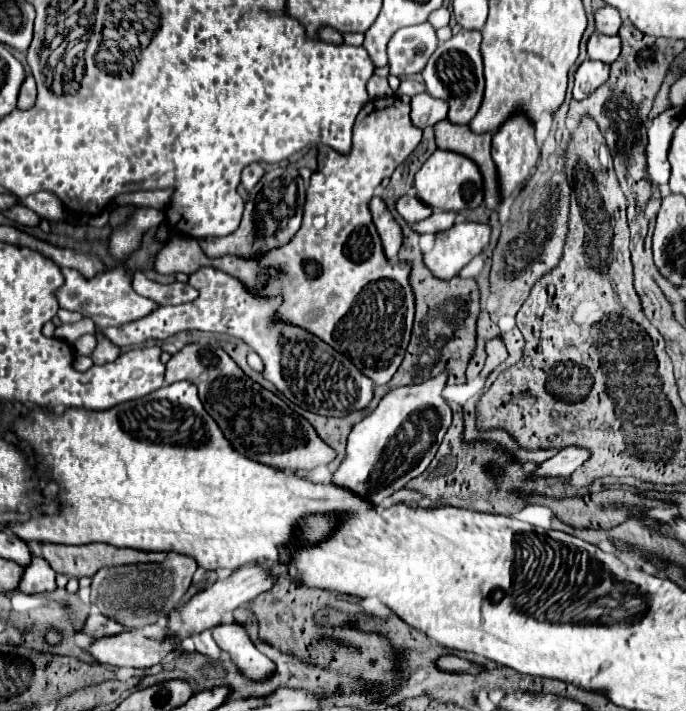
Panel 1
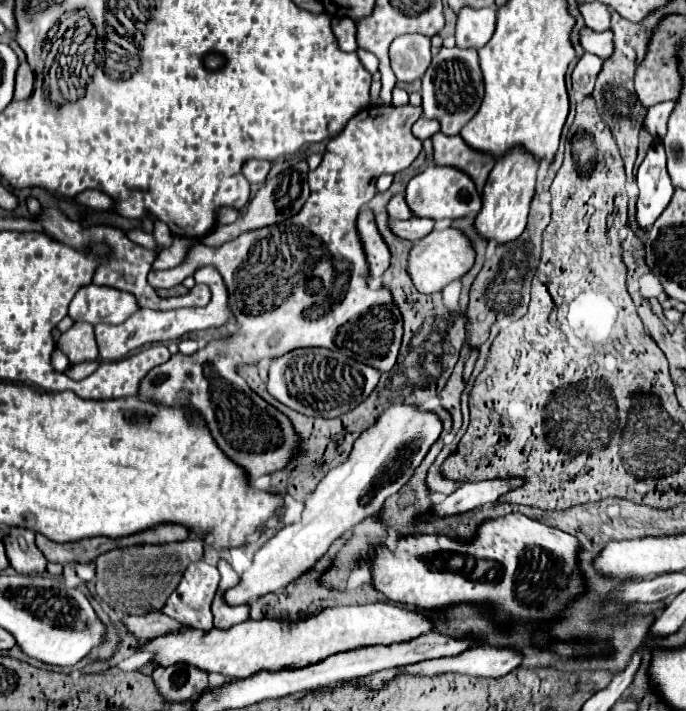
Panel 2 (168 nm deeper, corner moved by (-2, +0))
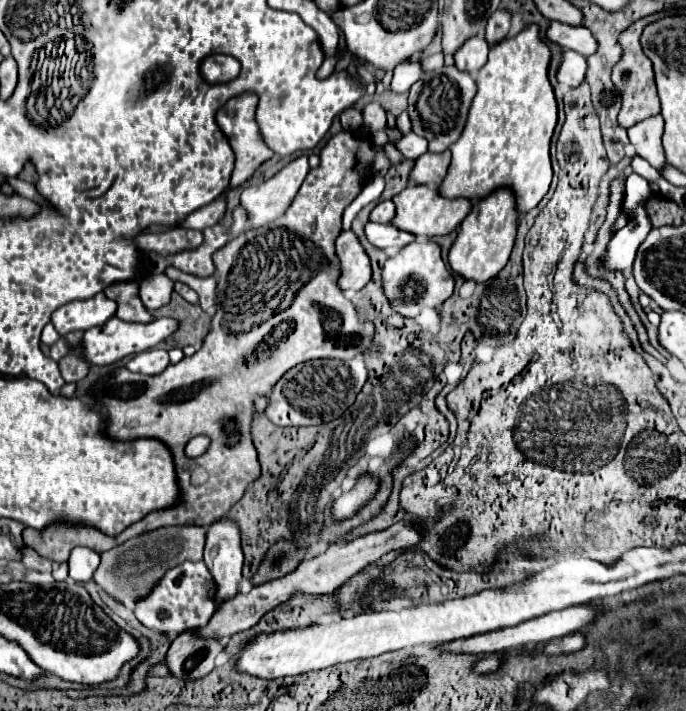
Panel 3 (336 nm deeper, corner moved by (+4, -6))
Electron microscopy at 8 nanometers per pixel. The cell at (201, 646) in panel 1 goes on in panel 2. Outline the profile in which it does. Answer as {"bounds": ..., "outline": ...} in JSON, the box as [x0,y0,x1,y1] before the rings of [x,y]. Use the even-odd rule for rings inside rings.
{"bounds":[162,562,220,632],"outline":[[[194,562],[184,572],[180,586],[172,592],[162,612],[184,626],[210,632],[214,628],[210,606],[216,596],[218,582],[220,574],[216,566],[210,566],[206,562]]]}

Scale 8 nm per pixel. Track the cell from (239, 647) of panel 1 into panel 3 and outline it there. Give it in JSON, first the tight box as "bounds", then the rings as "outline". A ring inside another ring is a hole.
{"bounds":[204,518,244,604],"outline":[[[220,518],[208,526],[204,562],[218,586],[216,604],[236,596],[238,582],[242,578],[244,554],[240,544],[240,528],[234,520]]]}

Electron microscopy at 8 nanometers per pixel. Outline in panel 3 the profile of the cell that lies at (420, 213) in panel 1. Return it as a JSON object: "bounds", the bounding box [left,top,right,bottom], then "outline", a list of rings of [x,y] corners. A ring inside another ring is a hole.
{"bounds":[370,200,394,224],"outline":[[[392,200],[380,202],[380,204],[370,212],[370,220],[372,220],[372,222],[388,224],[392,218],[394,218],[394,202],[392,202]]]}

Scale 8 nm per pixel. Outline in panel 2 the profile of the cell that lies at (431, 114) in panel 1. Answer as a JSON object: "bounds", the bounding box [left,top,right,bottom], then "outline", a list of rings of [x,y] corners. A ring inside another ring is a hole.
{"bounds":[414,118,440,140],"outline":[[[418,118],[416,120],[416,124],[414,124],[414,136],[416,138],[420,138],[420,140],[426,140],[426,138],[432,138],[436,132],[440,130],[440,122],[434,118],[434,120],[430,120],[430,118]]]}

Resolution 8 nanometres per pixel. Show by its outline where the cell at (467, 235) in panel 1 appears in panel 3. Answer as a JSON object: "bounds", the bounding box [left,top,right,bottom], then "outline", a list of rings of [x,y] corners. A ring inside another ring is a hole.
{"bounds":[382,236,454,318],"outline":[[[418,236],[414,242],[404,246],[396,256],[388,258],[382,266],[382,290],[392,306],[392,310],[404,318],[418,316],[424,308],[442,306],[454,290],[454,278],[446,270],[440,256],[440,246],[432,238]]]}

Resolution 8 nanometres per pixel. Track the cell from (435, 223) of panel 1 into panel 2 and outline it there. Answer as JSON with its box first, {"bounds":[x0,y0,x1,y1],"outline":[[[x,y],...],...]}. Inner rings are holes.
{"bounds":[392,218,434,242],"outline":[[[410,218],[404,222],[402,220],[392,222],[392,232],[400,238],[410,240],[410,242],[418,242],[432,230],[434,230],[434,220],[428,220],[428,218]]]}

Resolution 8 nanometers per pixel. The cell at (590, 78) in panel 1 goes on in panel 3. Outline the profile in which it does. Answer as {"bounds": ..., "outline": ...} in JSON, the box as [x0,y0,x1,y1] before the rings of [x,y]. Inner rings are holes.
{"bounds":[556,50,586,88],"outline":[[[574,50],[562,52],[562,62],[556,72],[558,82],[562,86],[574,88],[584,80],[584,74],[586,74],[586,58]]]}

